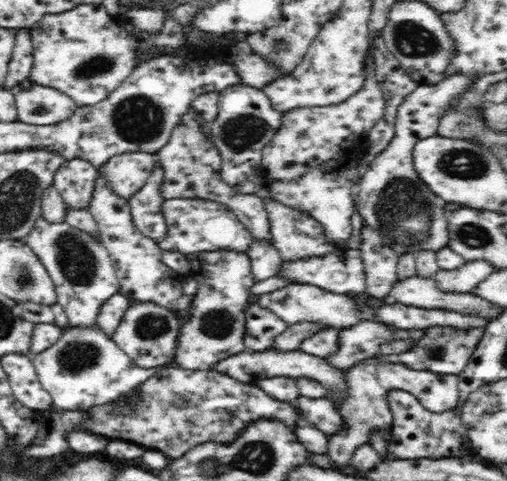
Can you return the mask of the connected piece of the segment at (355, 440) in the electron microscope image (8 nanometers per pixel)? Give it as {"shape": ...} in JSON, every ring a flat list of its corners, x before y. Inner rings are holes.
{"shape":[[379,356,362,360,342,370,342,375,344,375,345,390,338,394,340,398,334,394,328,394,332,402,338,402,336,410,340,411,342,416,342,428,340,432,333,433,329,437,330,444,328,444,330,446,328,456,332,456,331,461,338,465,351,464,354,450,361,444,369,442,376,431,390,430,393,423,392,411,388,404,390,390,412,393,412,396,415,396,430,413,446,412,458,404,458,375,416,370,402,363,394,364,390,359,379,360]]}

